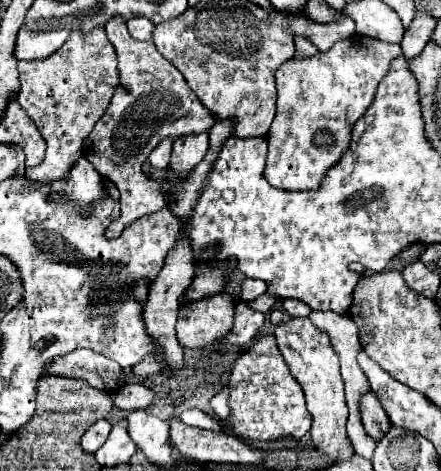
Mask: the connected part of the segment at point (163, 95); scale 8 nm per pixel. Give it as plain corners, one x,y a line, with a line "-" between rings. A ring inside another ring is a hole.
119,17
109,19
105,31
119,59
121,83
115,89
105,115
97,121
85,141
83,157
99,171
99,175
111,179
121,193
121,217
107,229
107,237
111,239
117,237
131,221
167,205
167,193
159,183
145,177
141,169
155,145
165,137
175,139
189,133
209,131
215,123
213,115
201,107
177,67
173,67
151,41
135,41
127,31
125,21

